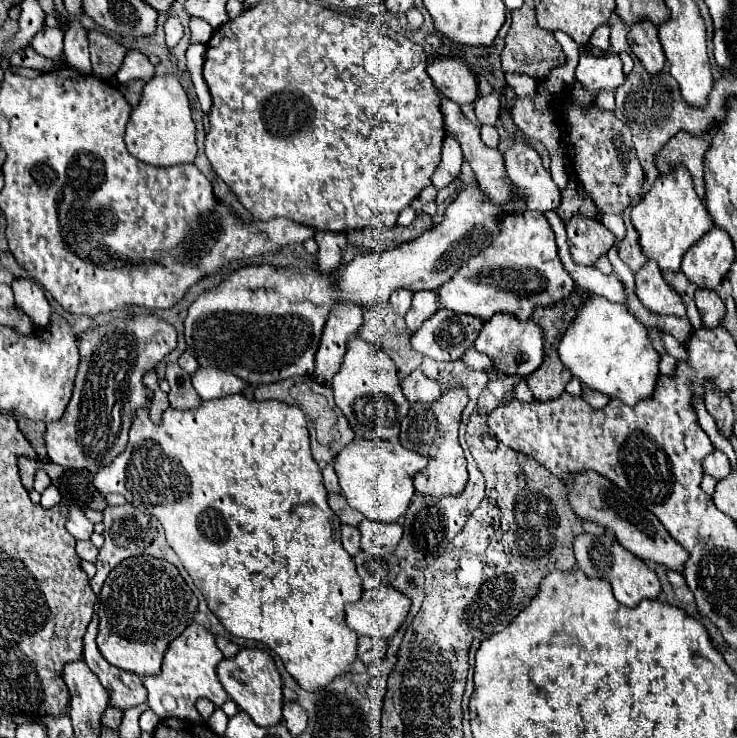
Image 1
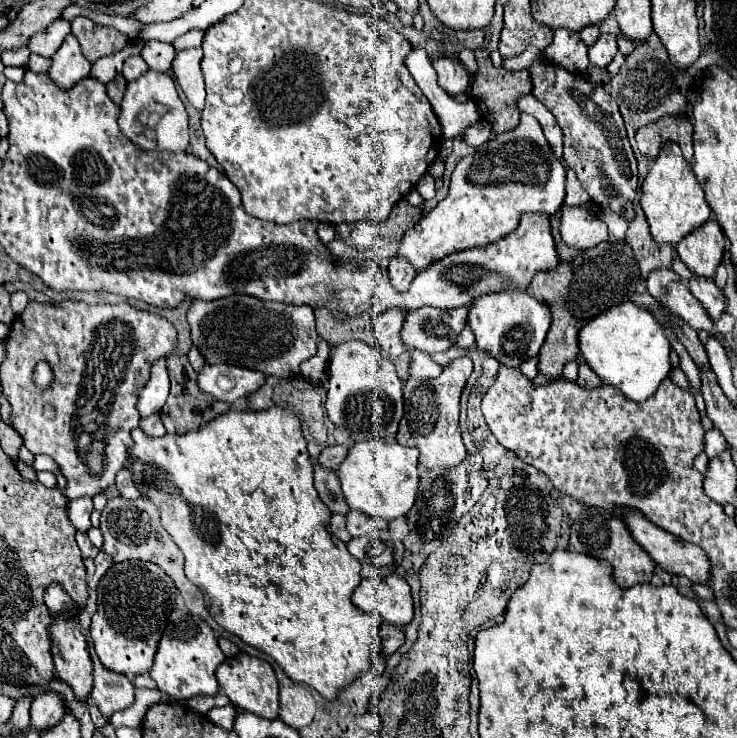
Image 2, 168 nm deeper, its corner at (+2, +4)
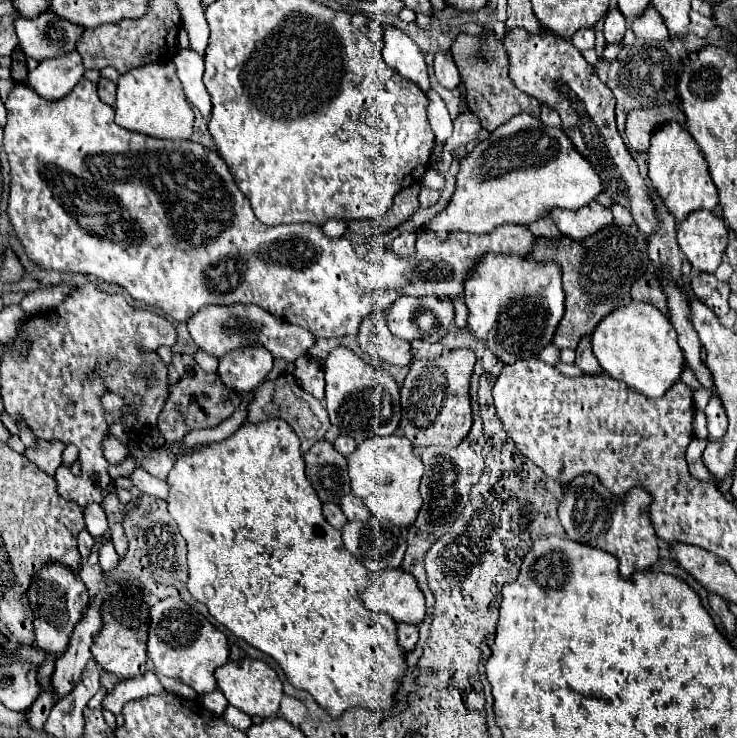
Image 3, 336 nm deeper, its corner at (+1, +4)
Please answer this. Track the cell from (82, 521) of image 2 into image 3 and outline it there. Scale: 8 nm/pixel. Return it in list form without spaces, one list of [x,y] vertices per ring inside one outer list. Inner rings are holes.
[[[91,502],[91,506],[87,506],[87,510],[85,510],[85,528],[87,528],[95,538],[99,538],[101,534],[107,532],[107,528],[109,528],[109,526],[107,526],[107,516],[105,516],[101,504],[93,504],[93,502]]]

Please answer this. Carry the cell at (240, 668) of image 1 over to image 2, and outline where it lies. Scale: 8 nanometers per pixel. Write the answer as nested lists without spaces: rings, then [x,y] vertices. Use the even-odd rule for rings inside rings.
[[[238,654],[234,658],[226,658],[216,668],[216,680],[222,688],[222,692],[230,698],[234,706],[238,706],[244,712],[252,712],[262,718],[278,718],[278,682],[272,666],[260,658]]]

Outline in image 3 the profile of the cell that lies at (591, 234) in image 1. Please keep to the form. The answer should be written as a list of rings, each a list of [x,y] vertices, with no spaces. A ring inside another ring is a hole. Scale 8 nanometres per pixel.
[[[589,202],[579,210],[551,210],[549,216],[563,236],[577,238],[577,242],[581,242],[581,238],[589,238],[613,222],[611,210],[597,202]]]

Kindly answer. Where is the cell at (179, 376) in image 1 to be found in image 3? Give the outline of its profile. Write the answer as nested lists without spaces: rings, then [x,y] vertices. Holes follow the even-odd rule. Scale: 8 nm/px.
[[[173,354],[171,364],[167,366],[167,378],[169,396],[157,418],[157,428],[167,442],[177,442],[195,428],[215,428],[241,406],[241,396],[235,394],[235,390],[223,386],[217,374],[203,372],[197,362],[187,354]]]

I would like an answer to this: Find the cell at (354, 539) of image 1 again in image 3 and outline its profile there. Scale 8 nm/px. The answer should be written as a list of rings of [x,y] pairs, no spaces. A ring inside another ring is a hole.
[[[323,504],[323,514],[325,514],[327,522],[337,530],[341,530],[347,524],[347,518],[337,504]]]

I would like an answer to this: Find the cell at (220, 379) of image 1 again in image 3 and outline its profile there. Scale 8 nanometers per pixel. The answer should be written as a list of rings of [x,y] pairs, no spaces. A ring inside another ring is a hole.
[[[263,346],[233,350],[219,360],[219,380],[237,394],[257,390],[273,370],[273,356]]]

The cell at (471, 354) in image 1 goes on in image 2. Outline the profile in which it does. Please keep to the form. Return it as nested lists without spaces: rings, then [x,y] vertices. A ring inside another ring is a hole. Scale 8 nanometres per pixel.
[[[464,326],[464,330],[460,332],[460,336],[458,336],[456,344],[458,344],[460,348],[464,348],[464,350],[470,350],[470,348],[474,348],[474,346],[476,346],[476,342],[474,342],[474,334],[472,334],[470,326]]]

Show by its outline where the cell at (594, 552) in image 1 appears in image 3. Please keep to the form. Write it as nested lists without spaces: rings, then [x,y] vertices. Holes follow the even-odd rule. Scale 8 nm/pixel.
[[[585,474],[585,476],[575,478],[573,484],[567,488],[565,500],[559,506],[559,520],[567,532],[567,538],[613,554],[619,560],[621,576],[629,578],[633,572],[649,570],[659,560],[659,538],[649,520],[649,512],[647,512],[649,504],[651,504],[651,496],[643,488],[633,488],[625,498],[615,498],[605,486],[599,484],[599,480],[595,476]]]

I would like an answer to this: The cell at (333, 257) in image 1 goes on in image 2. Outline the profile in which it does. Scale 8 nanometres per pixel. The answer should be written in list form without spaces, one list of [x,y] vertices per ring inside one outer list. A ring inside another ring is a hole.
[[[322,340],[318,344],[318,350],[312,358],[308,358],[306,362],[302,362],[300,366],[300,374],[308,380],[314,382],[316,386],[324,386],[328,382],[328,360],[330,360],[330,346]]]

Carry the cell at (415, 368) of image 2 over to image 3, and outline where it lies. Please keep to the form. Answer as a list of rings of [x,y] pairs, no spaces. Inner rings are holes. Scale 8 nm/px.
[[[413,340],[411,342],[413,360],[419,360],[419,358],[439,358],[441,350],[443,350],[441,342],[435,342],[435,344],[429,344],[429,342],[423,342],[423,340]]]

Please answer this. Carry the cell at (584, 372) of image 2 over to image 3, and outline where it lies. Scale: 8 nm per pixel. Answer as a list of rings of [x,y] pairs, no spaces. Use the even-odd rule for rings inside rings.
[[[583,336],[583,340],[579,340],[579,346],[577,346],[575,352],[577,352],[575,364],[585,372],[585,376],[599,376],[603,372],[599,362],[597,362],[597,358],[591,352],[591,340],[589,340],[589,336]]]

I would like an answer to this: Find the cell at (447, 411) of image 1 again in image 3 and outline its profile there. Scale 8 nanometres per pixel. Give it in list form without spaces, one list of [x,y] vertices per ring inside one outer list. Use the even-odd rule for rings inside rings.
[[[445,350],[435,360],[415,360],[401,386],[403,418],[399,432],[413,442],[413,446],[449,446],[455,448],[471,428],[469,406],[469,376],[473,372],[473,350]]]

